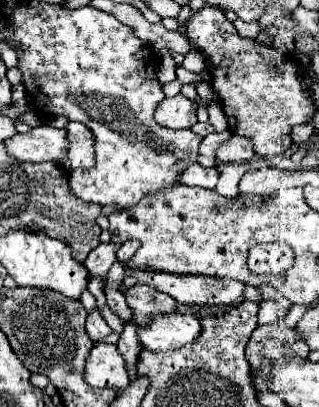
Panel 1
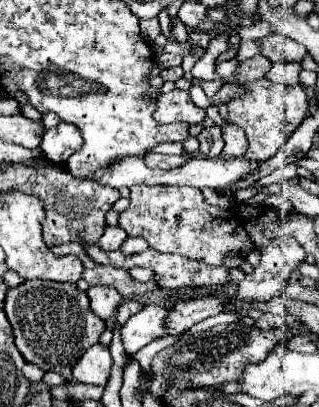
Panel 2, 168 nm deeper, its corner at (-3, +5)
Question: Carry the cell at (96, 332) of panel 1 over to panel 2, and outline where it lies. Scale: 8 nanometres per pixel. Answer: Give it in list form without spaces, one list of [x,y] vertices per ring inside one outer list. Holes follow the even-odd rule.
[[[89,287],[87,297],[91,301],[91,311],[103,321],[115,315],[115,309],[121,301],[121,295],[109,287]]]

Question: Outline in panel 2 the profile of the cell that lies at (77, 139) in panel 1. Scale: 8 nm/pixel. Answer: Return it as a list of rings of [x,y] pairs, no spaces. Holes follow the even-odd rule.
[[[61,121],[57,127],[47,129],[41,141],[41,149],[45,157],[57,165],[65,165],[65,161],[81,147],[81,131],[75,125]]]

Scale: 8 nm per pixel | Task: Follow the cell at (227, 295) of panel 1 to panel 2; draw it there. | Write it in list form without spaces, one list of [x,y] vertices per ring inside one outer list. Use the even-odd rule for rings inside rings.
[[[97,245],[85,249],[97,263],[101,265],[111,265],[111,267],[123,267],[123,269],[131,269],[131,267],[151,267],[153,273],[155,273],[155,279],[157,279],[157,285],[159,287],[165,287],[165,289],[185,289],[185,287],[213,287],[213,289],[221,289],[225,287],[227,283],[231,283],[231,277],[229,277],[229,269],[225,267],[209,267],[205,265],[203,261],[191,261],[187,257],[181,257],[181,255],[169,255],[169,253],[161,253],[161,251],[155,251],[155,249],[147,249],[139,255],[123,255],[121,251],[111,251],[111,253],[105,253],[101,251]]]

